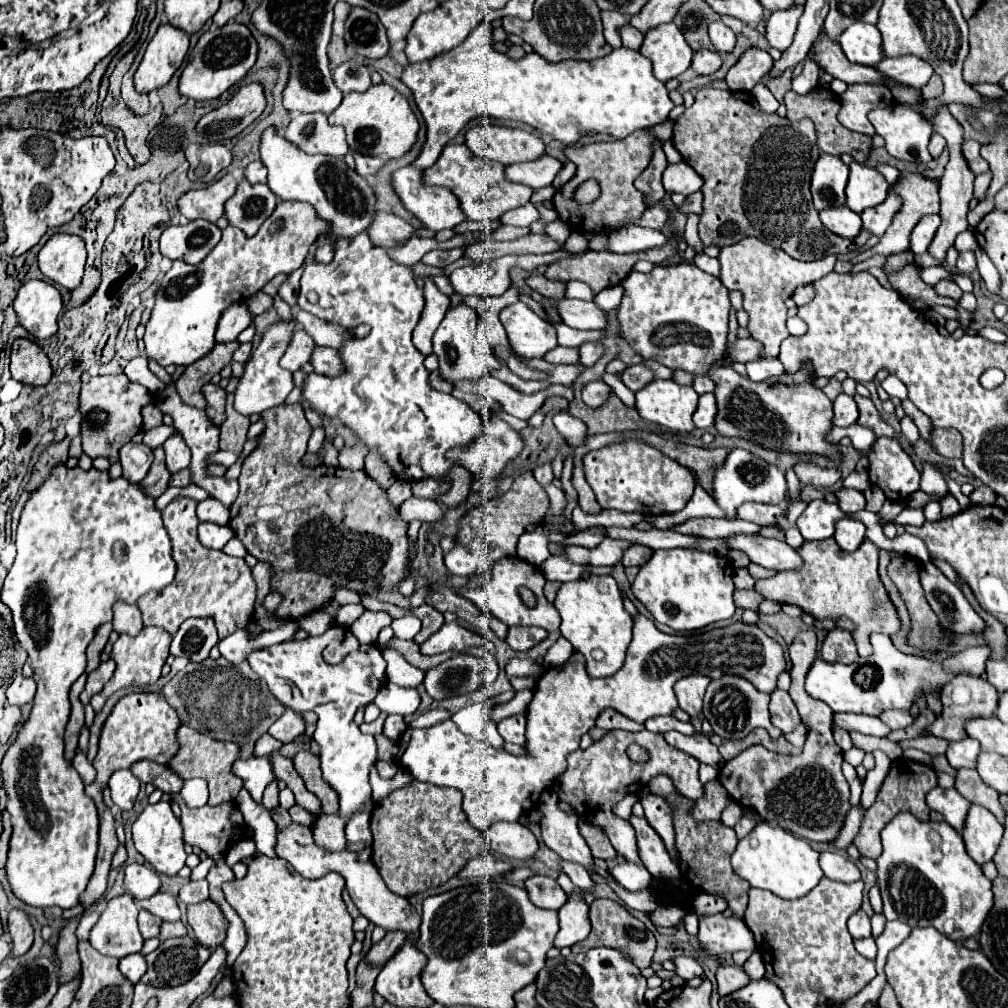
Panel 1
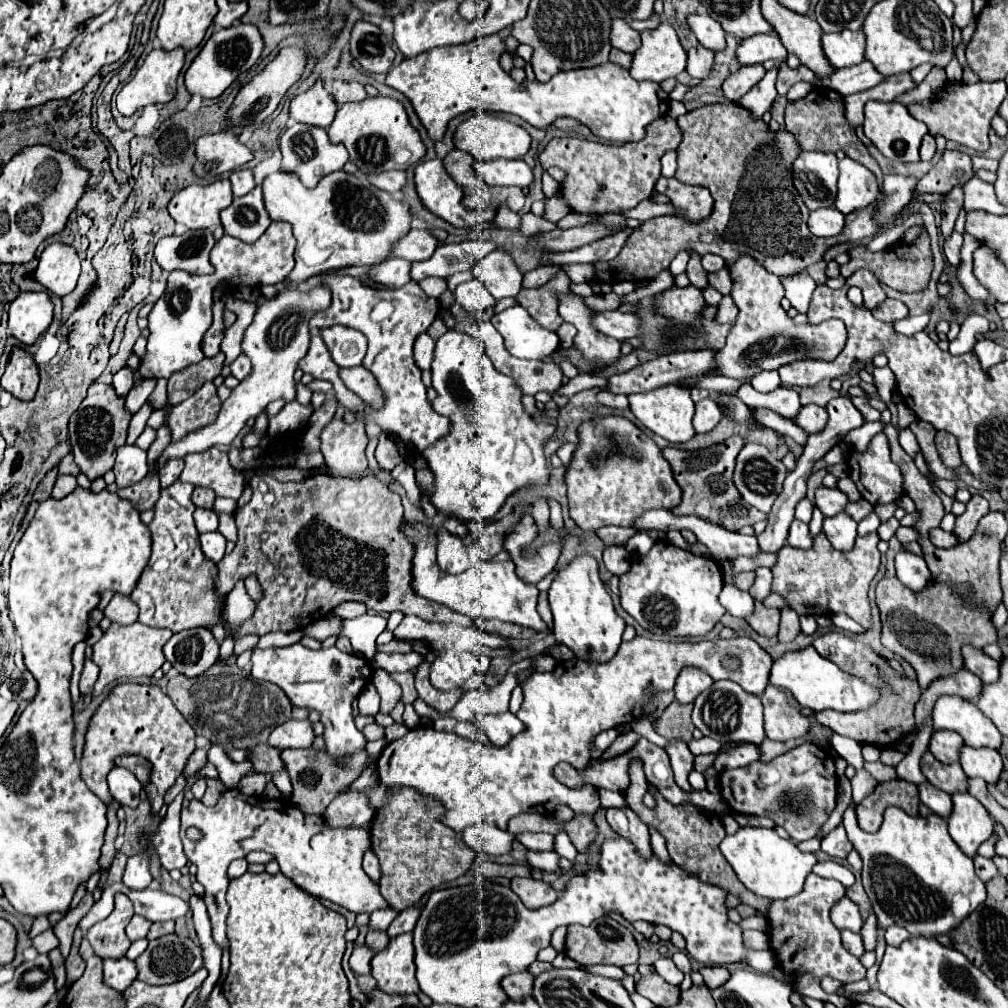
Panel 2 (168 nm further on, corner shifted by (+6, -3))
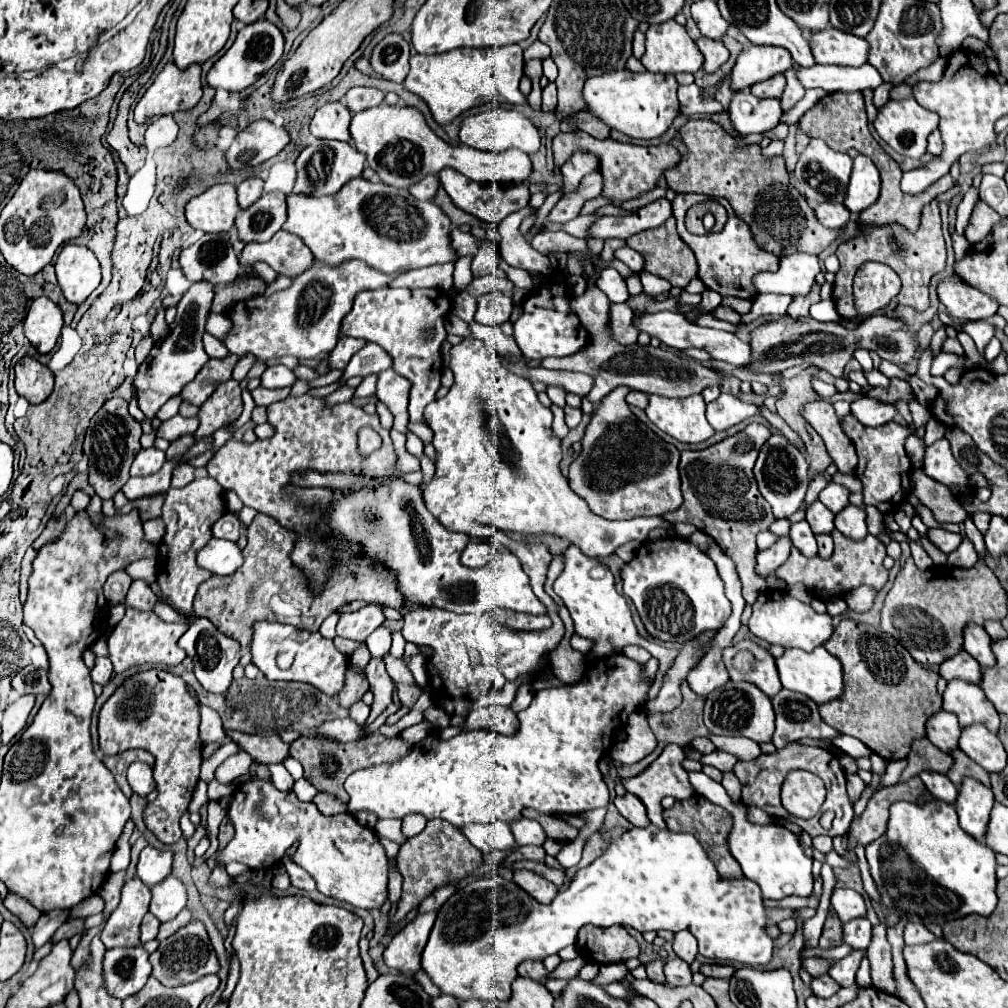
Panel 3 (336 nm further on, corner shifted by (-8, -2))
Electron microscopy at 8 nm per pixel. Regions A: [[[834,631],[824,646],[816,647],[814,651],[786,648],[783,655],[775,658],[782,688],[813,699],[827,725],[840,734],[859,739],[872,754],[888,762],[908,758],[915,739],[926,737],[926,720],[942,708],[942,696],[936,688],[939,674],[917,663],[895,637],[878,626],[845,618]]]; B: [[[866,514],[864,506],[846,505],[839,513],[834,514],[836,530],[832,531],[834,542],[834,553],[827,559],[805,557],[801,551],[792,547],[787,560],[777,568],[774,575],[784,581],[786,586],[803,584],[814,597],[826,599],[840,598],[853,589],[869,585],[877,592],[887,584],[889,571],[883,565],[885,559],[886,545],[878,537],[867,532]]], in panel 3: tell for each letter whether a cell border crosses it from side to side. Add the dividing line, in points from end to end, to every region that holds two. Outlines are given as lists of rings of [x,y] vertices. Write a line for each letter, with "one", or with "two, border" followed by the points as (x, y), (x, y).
A: two, border (824, 645), (824, 648), (840, 664), (843, 686), (842, 692), (838, 697), (818, 704)
B: two, border (836, 530), (838, 529), (846, 536), (855, 540), (859, 540), (867, 535)

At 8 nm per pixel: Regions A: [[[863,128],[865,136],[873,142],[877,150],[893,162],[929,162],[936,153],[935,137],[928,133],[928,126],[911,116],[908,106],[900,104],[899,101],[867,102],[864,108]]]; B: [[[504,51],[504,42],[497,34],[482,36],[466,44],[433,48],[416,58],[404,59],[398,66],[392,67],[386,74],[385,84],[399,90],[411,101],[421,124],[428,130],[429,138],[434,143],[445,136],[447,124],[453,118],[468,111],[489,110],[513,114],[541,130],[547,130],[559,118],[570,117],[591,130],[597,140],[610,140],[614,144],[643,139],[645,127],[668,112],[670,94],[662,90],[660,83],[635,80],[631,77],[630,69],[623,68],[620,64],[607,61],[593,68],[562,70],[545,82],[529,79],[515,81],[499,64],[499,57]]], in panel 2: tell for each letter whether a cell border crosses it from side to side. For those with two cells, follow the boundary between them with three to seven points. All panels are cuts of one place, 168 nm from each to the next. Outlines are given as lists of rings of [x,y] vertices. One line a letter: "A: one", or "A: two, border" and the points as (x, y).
A: two, border (927, 132), (920, 141), (920, 160)
B: one

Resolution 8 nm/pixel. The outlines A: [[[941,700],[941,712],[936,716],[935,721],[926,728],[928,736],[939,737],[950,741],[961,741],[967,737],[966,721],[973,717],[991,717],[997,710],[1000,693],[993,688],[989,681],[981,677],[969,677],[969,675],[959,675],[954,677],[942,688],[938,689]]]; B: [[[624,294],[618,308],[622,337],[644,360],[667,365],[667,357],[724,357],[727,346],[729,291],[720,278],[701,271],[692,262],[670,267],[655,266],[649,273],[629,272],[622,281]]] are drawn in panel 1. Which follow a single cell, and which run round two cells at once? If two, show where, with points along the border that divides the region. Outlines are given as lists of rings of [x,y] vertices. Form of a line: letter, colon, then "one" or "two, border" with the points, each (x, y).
A: one
B: one

